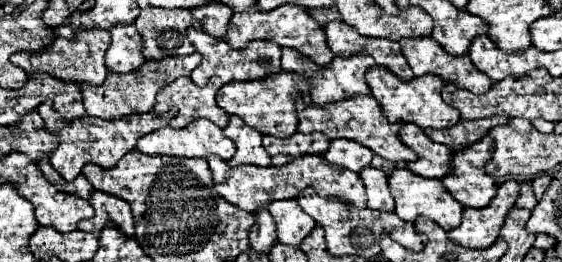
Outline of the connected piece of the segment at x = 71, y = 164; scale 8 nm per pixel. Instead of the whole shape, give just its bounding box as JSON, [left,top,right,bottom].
[37,102,169,180]

